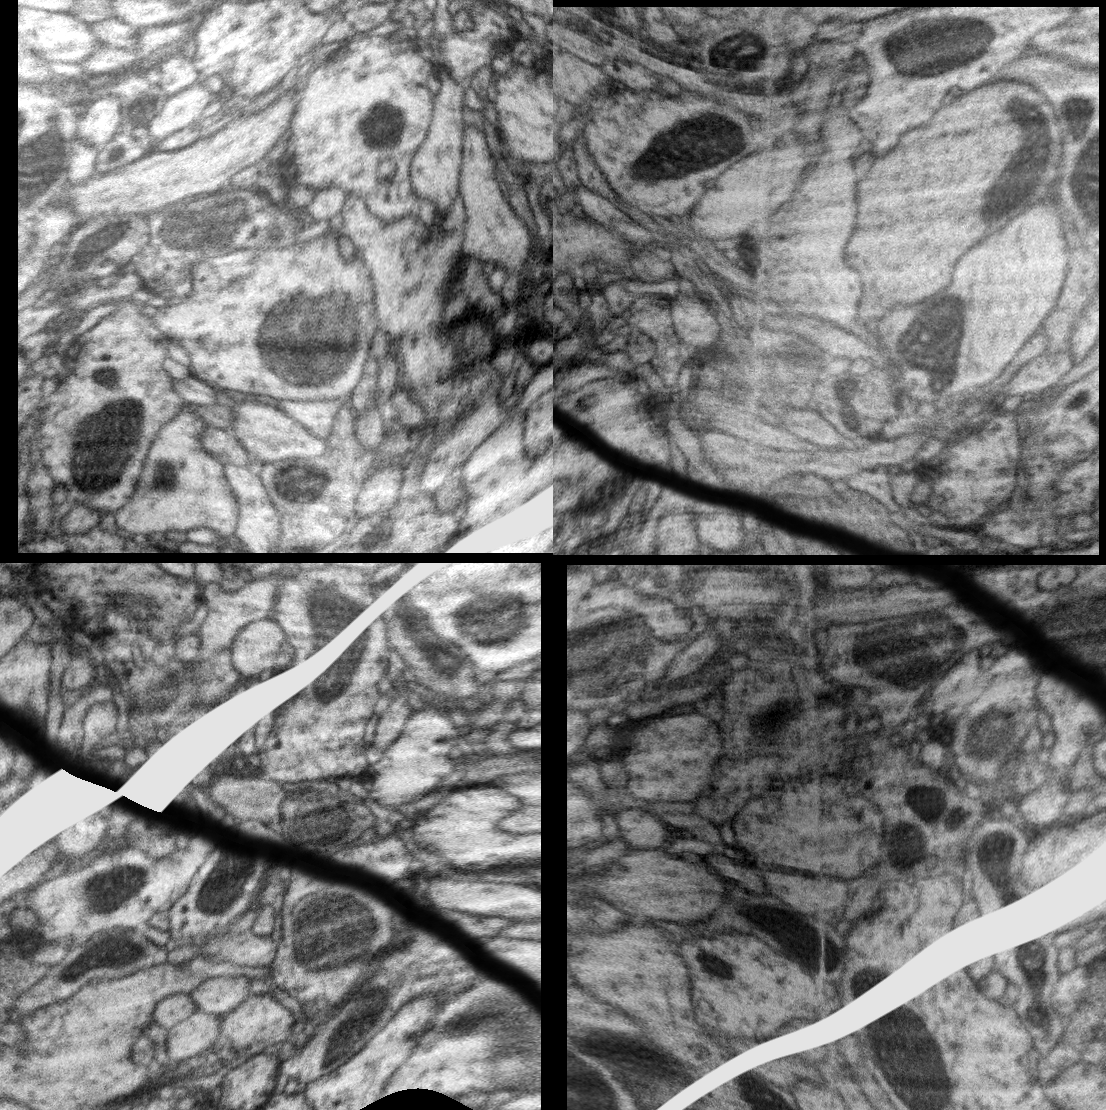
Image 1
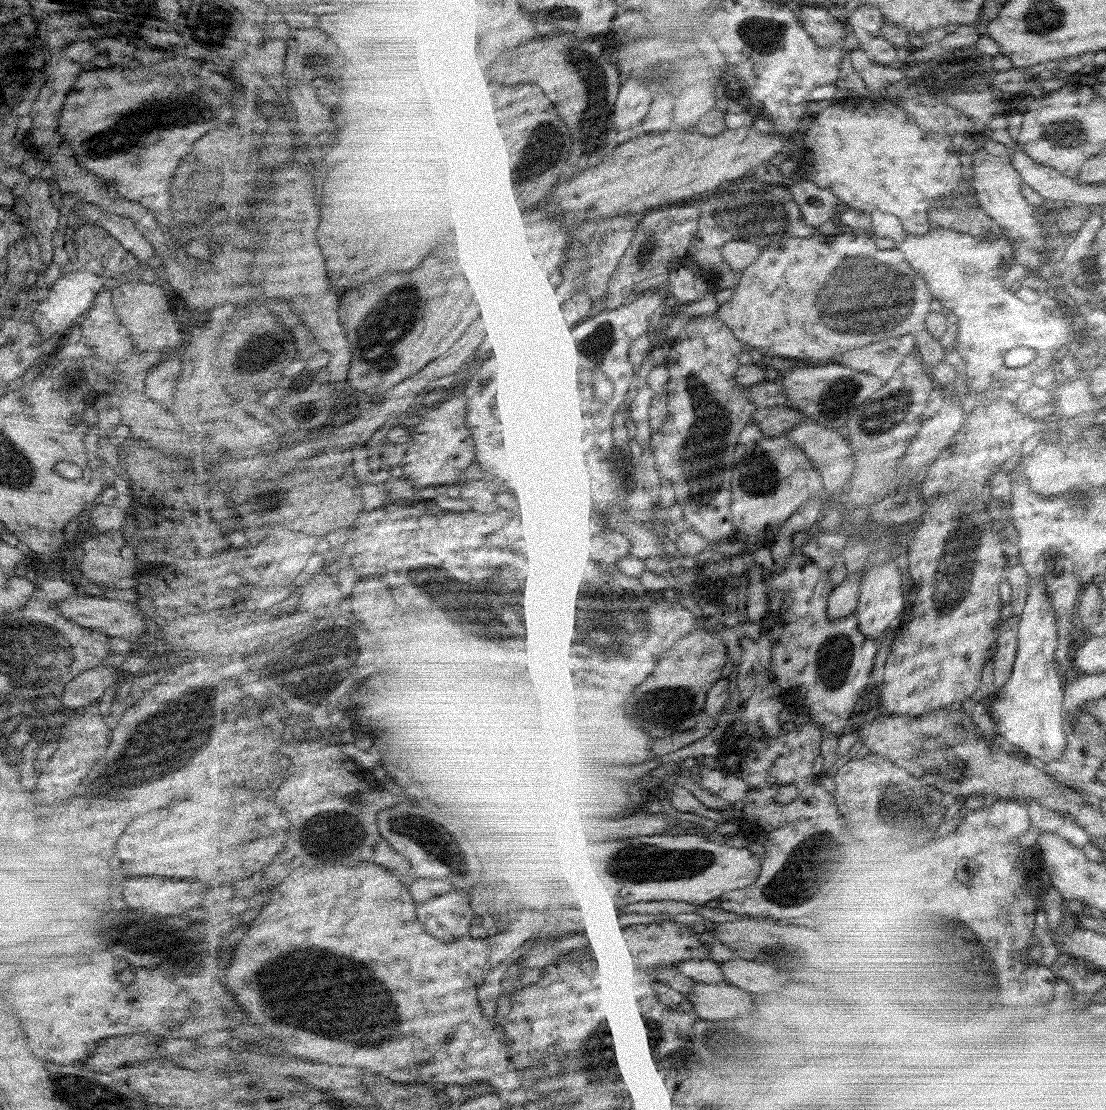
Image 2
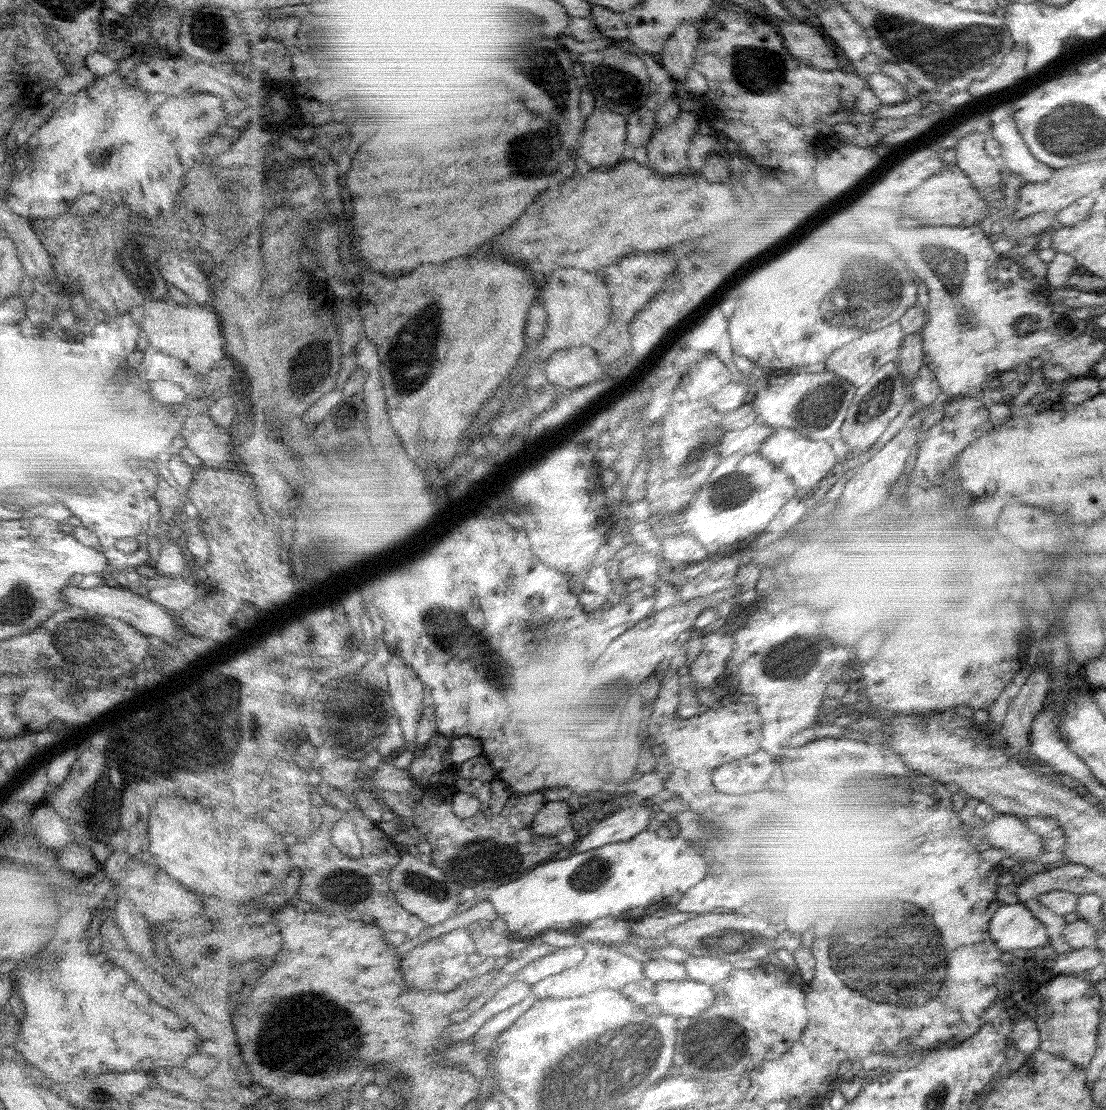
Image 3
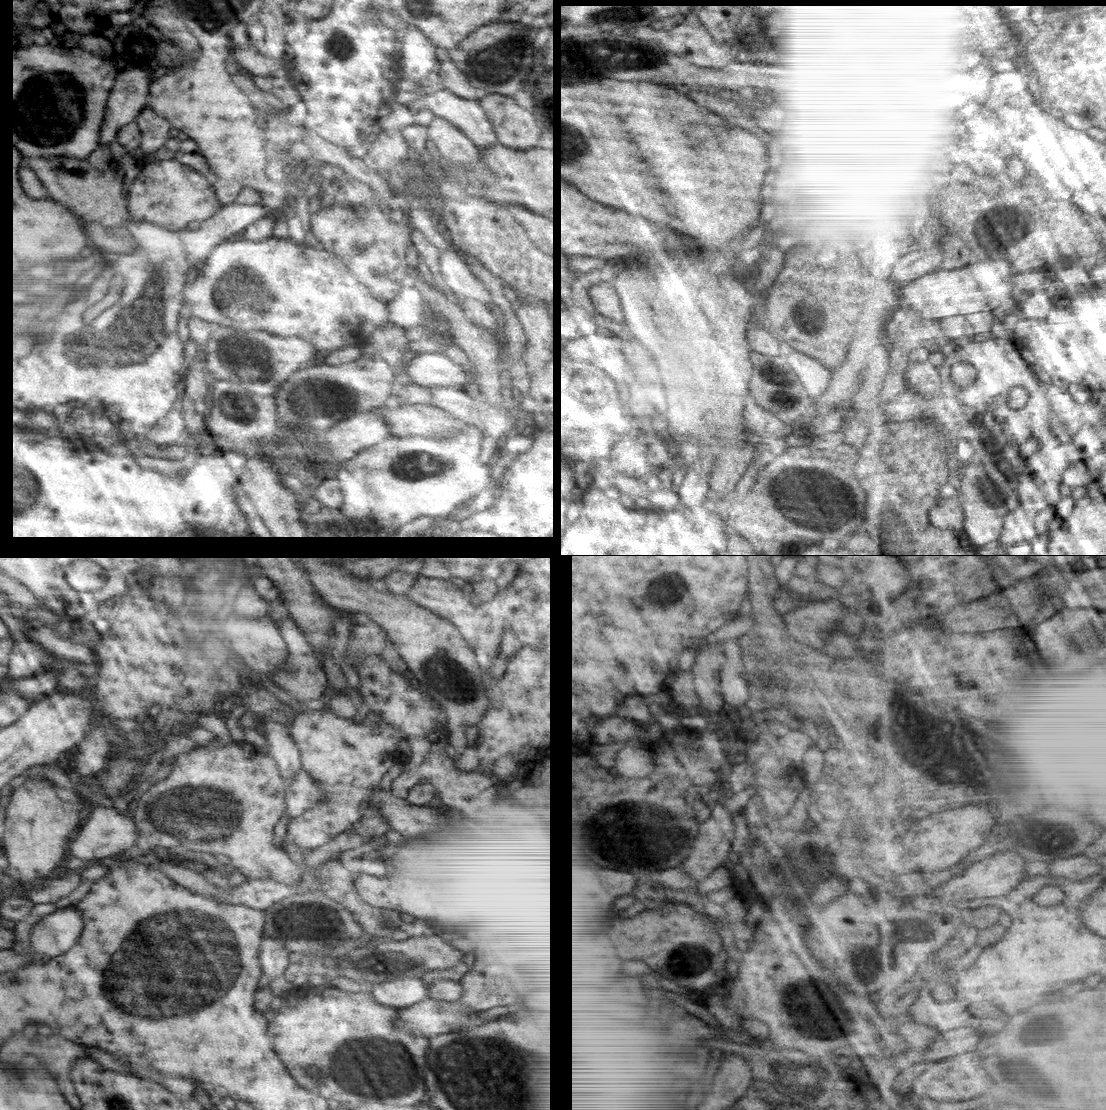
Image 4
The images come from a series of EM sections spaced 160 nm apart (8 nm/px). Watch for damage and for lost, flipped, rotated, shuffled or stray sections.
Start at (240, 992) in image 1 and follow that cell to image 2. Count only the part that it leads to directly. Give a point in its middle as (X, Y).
(753, 977)

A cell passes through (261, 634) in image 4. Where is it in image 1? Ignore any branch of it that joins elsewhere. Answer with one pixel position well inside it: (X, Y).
(257, 649)

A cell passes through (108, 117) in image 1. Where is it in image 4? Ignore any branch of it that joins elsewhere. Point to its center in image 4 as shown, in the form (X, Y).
(514, 127)

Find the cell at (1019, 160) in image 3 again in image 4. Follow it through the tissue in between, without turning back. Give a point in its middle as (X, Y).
(129, 96)

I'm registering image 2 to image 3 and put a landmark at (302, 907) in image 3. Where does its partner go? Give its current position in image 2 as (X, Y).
(290, 864)

